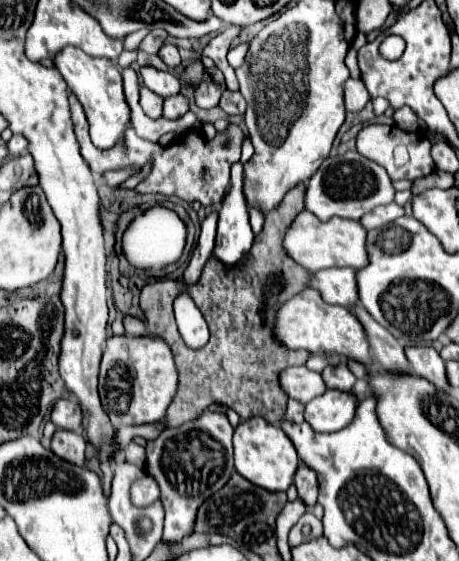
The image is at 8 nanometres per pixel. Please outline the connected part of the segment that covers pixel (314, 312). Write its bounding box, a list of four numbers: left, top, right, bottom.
[275,290,373,364]

